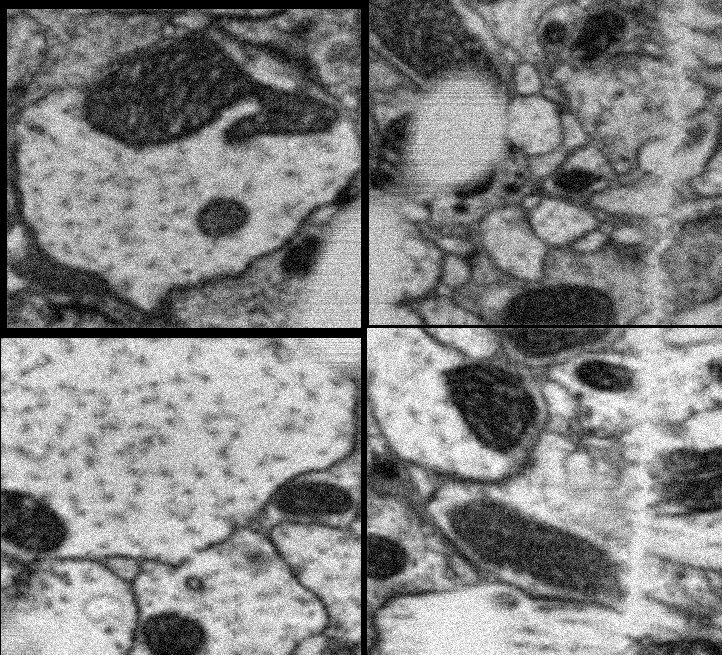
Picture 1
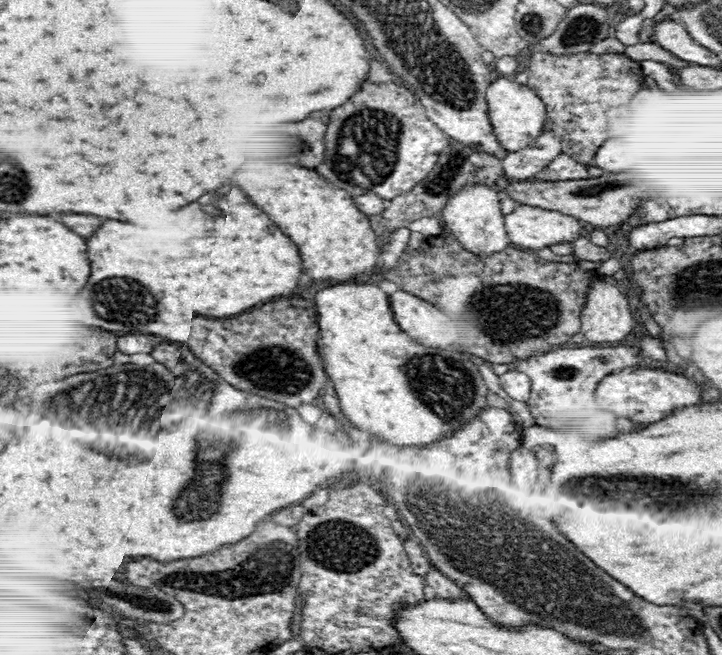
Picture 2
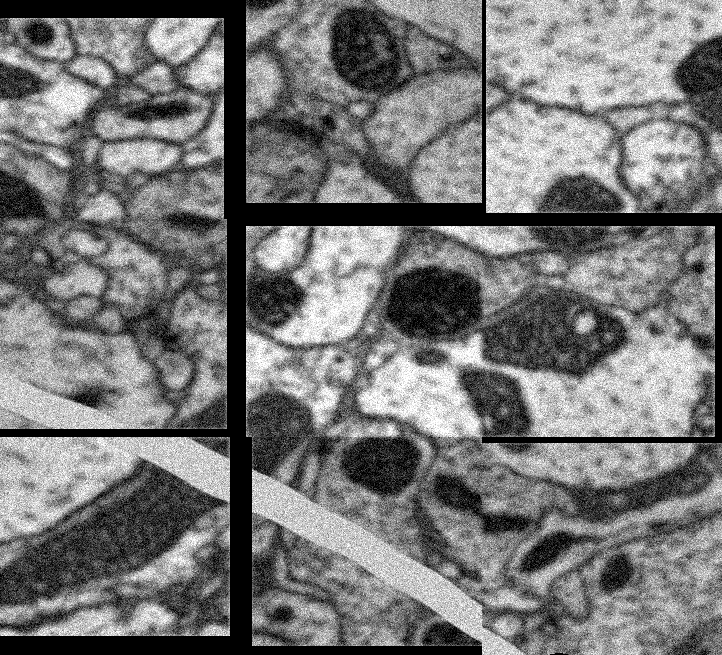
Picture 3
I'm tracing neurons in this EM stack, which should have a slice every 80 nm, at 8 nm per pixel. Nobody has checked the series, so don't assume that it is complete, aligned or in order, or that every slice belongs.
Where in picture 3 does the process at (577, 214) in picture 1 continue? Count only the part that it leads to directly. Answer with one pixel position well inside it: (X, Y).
(142, 156)

